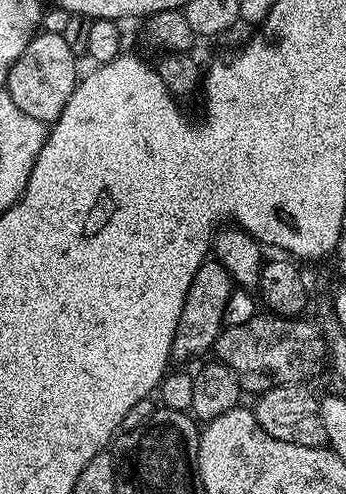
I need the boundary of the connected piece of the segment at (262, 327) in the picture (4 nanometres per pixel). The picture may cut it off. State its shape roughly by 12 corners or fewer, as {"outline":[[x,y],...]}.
{"outline":[[306,317],[224,326],[218,361],[251,396],[306,383],[329,342]]}

